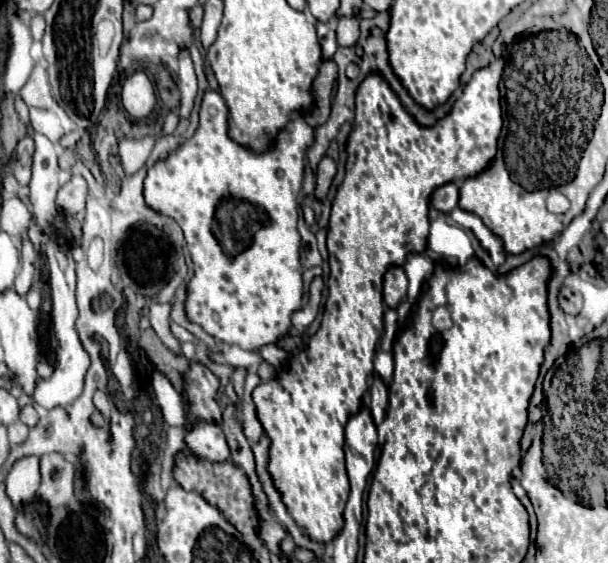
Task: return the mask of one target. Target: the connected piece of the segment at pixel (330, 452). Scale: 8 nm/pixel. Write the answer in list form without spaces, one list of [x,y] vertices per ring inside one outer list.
[[[497,57],[495,61],[491,61],[487,67],[477,69],[471,77],[471,81],[463,87],[463,95],[453,103],[451,111],[439,119],[435,125],[431,127],[421,127],[413,115],[409,115],[405,111],[405,107],[401,105],[399,97],[395,95],[395,91],[385,85],[385,79],[379,73],[369,73],[363,83],[357,87],[357,97],[355,97],[355,121],[353,121],[353,131],[347,137],[347,165],[345,165],[345,179],[341,183],[341,189],[337,189],[333,205],[331,205],[331,219],[329,219],[329,231],[327,231],[327,249],[329,249],[329,267],[331,267],[331,275],[327,280],[328,296],[325,301],[325,311],[323,311],[323,321],[319,328],[319,333],[315,333],[309,343],[293,357],[293,365],[289,363],[287,367],[281,367],[277,371],[277,377],[261,383],[259,387],[255,387],[253,391],[253,401],[257,407],[257,417],[261,421],[261,425],[265,427],[267,437],[271,439],[271,449],[269,449],[269,471],[275,479],[277,489],[283,495],[283,501],[289,509],[289,513],[293,515],[293,519],[297,521],[297,525],[305,531],[305,535],[309,535],[313,541],[325,541],[331,543],[333,537],[339,533],[341,523],[343,523],[343,507],[347,503],[349,497],[349,477],[345,471],[345,453],[343,453],[343,443],[345,443],[345,425],[349,421],[349,417],[353,413],[359,411],[361,407],[361,399],[363,393],[367,391],[367,375],[373,371],[373,355],[377,349],[377,341],[381,339],[383,333],[383,275],[391,265],[403,265],[407,261],[407,255],[413,251],[425,251],[427,247],[427,235],[429,235],[429,219],[427,219],[427,211],[429,211],[429,197],[431,193],[443,185],[443,183],[451,183],[457,179],[467,179],[467,177],[475,177],[477,173],[485,171],[489,167],[489,163],[493,161],[495,153],[497,153],[497,139],[501,135],[501,97],[499,97],[499,81],[503,75],[503,67],[505,67],[505,59]]]

